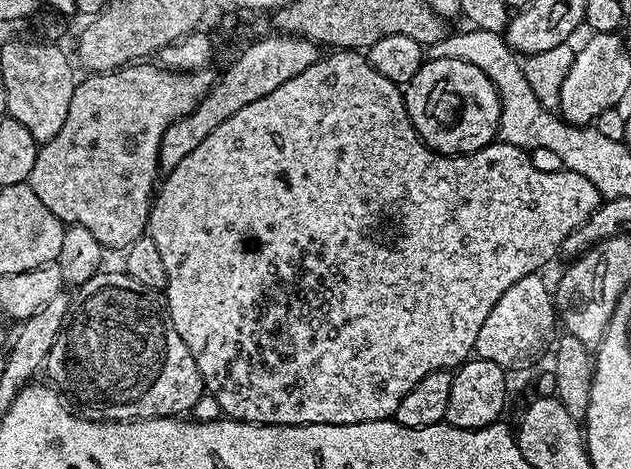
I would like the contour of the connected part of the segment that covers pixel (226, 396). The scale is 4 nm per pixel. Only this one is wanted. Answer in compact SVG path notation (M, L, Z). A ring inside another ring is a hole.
M335 50L328 54L331 54L328 58L326 55L320 57L319 61L309 64L309 68L305 68L305 72L300 72L298 76L293 76L293 80L285 80L285 84L281 84L281 88L276 88L274 92L269 92L269 96L261 96L261 100L253 100L253 104L241 108L241 112L229 116L225 124L213 128L213 132L209 132L209 136L205 136L205 140L201 140L201 144L197 144L197 148L193 148L193 152L189 152L189 156L185 156L185 160L177 164L177 168L166 171L164 178L167 179L164 182L162 179L151 203L146 233L157 246L157 252L161 254L161 264L165 266L165 280L167 281L165 313L171 323L171 329L177 332L177 336L181 336L181 340L185 340L185 348L189 348L197 364L197 372L201 372L201 380L206 393L214 398L220 411L235 422L251 422L255 426L304 426L305 424L361 424L390 419L394 415L397 404L401 404L401 400L409 396L411 389L426 374L432 374L438 370L450 371L468 361L469 355L475 349L475 341L481 324L484 323L497 300L504 295L505 290L523 276L539 274L543 270L542 266L555 253L558 255L562 251L563 241L579 226L586 224L591 214L601 205L599 190L593 188L593 183L585 180L585 176L566 168L557 172L541 172L538 168L533 168L533 160L528 151L508 142L496 140L472 154L454 156L438 154L436 150L424 146L419 138L419 133L415 131L407 115L404 91L393 80L381 76L362 53L354 50Z

